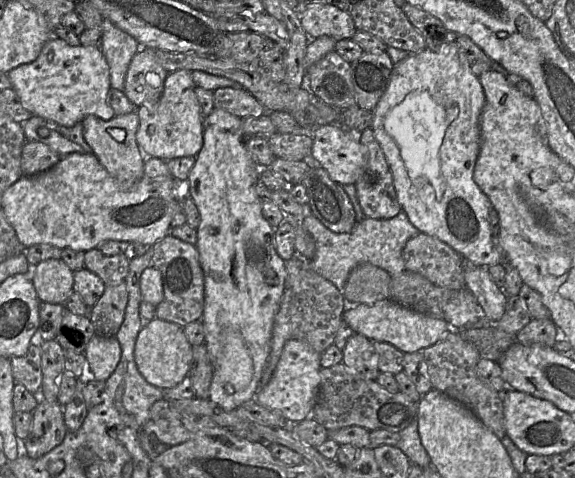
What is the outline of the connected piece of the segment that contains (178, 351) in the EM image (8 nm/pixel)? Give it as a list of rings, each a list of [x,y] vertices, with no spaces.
[[[157,318],[144,322],[134,348],[134,359],[138,371],[148,383],[164,390],[175,387],[188,377],[192,355],[193,349],[183,327]]]

